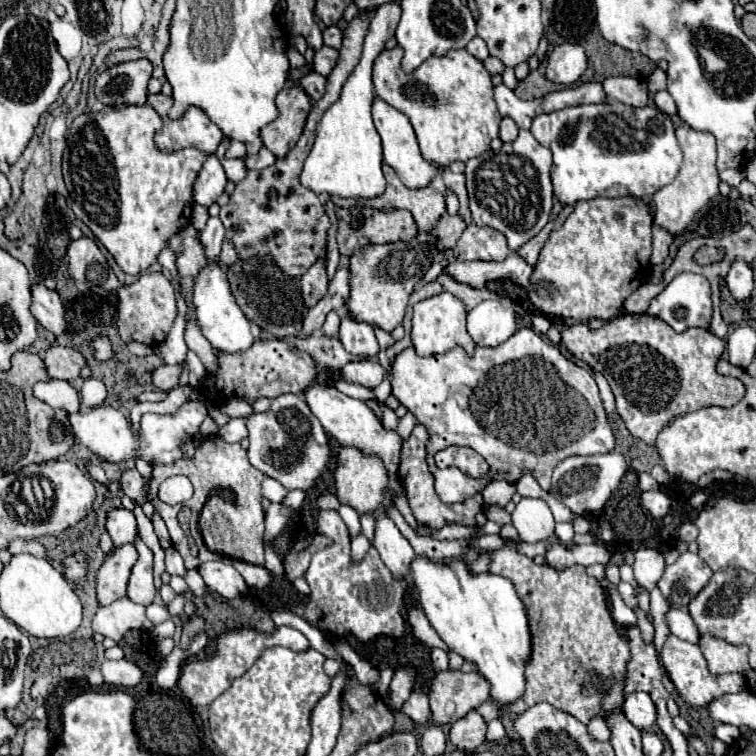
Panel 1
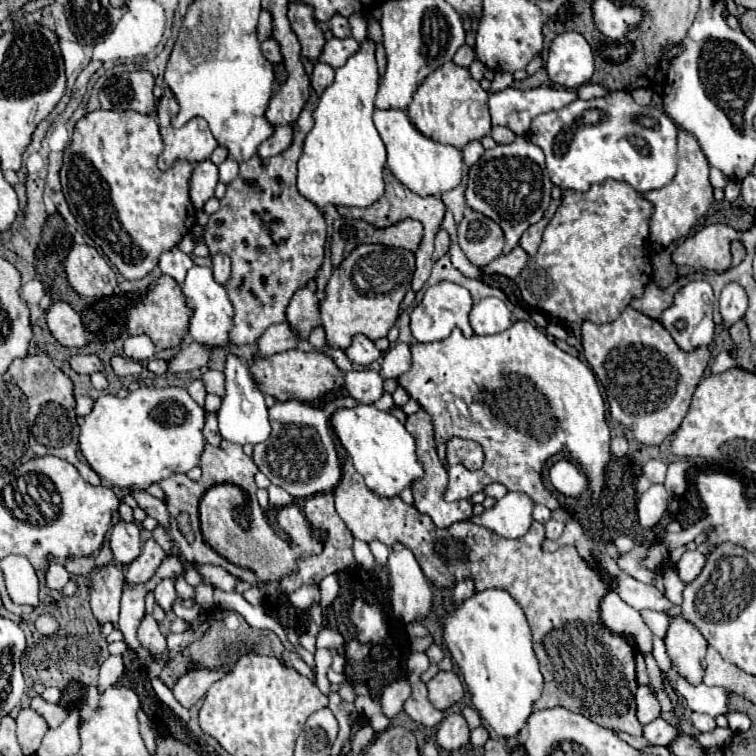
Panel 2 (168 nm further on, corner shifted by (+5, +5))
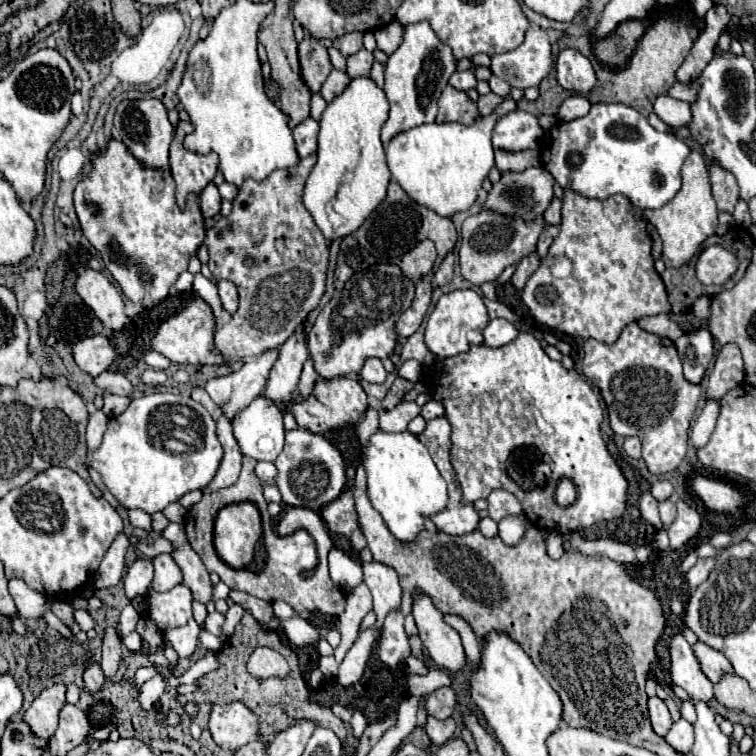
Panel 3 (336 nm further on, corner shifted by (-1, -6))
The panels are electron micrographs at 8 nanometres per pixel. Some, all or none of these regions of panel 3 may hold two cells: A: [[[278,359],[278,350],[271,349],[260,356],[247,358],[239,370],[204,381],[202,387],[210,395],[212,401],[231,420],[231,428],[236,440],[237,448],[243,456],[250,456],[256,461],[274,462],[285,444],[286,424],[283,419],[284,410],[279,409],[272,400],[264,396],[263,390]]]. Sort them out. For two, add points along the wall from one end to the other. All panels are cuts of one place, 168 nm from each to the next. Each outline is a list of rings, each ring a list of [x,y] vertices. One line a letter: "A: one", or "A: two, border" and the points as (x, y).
A: two, border (262, 394), (256, 395), (232, 420)

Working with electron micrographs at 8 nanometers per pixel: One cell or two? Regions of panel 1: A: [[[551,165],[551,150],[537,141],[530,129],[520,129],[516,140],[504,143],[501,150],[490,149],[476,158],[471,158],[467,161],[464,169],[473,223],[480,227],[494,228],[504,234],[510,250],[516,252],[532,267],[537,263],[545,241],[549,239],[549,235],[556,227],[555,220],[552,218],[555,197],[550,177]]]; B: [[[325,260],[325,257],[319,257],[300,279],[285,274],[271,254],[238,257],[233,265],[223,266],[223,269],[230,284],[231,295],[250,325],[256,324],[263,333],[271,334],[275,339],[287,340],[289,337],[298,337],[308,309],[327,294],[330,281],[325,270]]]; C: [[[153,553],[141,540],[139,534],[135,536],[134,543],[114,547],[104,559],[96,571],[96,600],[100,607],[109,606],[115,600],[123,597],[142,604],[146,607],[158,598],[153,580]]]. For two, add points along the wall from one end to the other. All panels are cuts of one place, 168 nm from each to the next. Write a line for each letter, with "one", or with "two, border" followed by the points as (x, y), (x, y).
A: two, border (551, 217), (536, 234), (523, 243), (516, 251)
B: two, border (299, 279), (297, 282), (302, 293), (303, 303), (309, 307)
C: two, border (133, 544), (137, 558), (130, 569), (125, 591), (126, 596)

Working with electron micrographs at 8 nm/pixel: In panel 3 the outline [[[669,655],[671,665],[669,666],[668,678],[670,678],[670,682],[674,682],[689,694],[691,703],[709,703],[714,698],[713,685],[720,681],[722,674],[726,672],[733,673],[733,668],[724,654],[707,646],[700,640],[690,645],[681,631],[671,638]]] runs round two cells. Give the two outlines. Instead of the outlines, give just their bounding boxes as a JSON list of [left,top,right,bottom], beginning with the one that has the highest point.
[[668,631,714,703],[691,640,733,685]]

